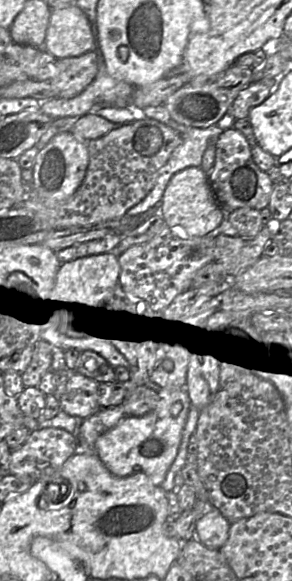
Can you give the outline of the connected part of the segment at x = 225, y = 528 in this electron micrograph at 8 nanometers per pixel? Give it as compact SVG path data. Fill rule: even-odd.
M209 507L196 522L193 540L219 550L229 537L230 524L217 508Z

